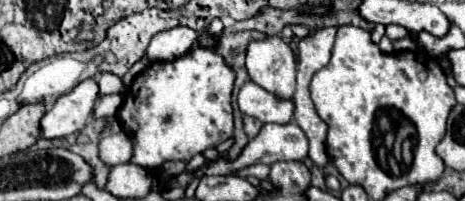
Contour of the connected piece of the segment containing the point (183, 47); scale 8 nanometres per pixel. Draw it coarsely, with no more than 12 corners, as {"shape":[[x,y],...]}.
{"shape":[[177,26],[151,38],[151,62],[179,58],[195,46],[195,30]]}

